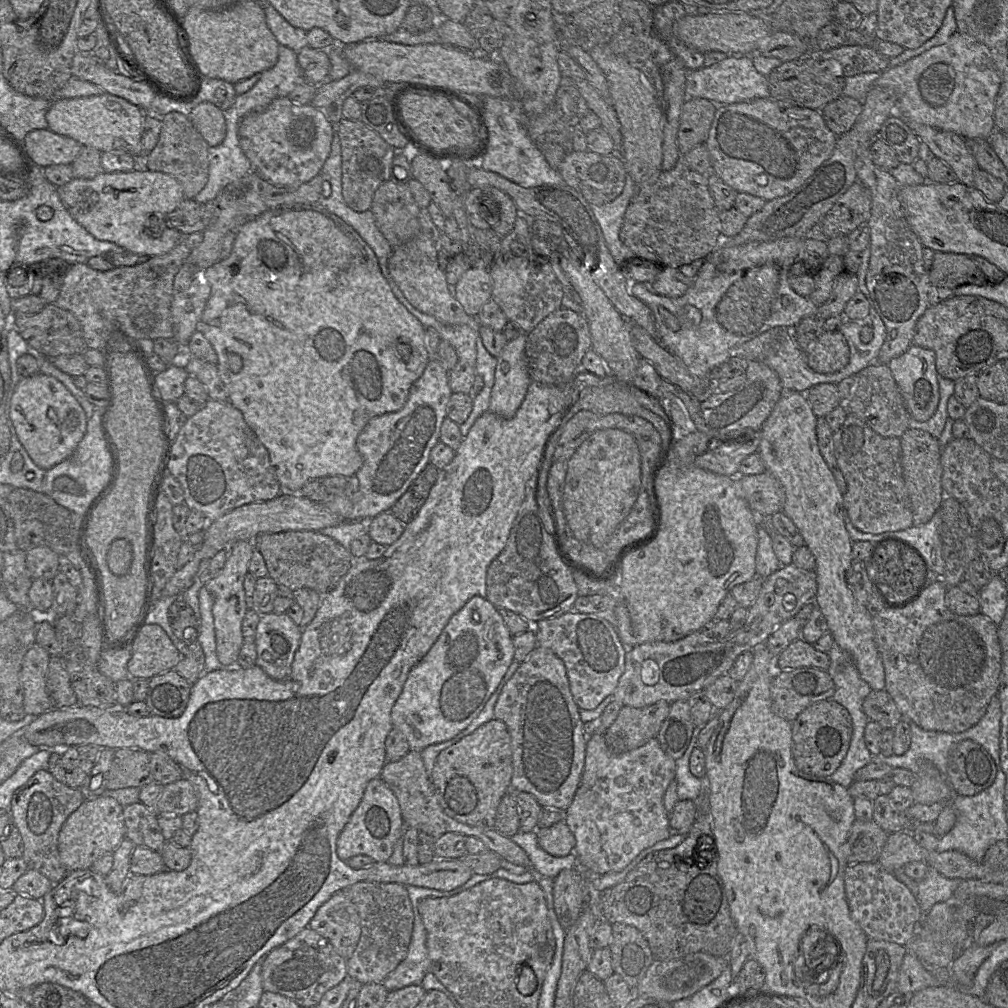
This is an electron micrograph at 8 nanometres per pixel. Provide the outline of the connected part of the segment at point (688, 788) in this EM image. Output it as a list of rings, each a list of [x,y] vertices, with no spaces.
[[[695,726],[692,732],[690,743],[681,758],[675,761],[678,800],[695,801],[701,788],[705,784],[705,779],[699,779],[692,775],[689,769],[689,758],[694,748],[697,747],[697,739],[700,729]]]

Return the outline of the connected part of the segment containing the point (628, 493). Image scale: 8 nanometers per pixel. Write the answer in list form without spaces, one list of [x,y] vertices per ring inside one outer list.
[[[620,429],[598,430],[589,436],[568,461],[563,512],[580,543],[602,547],[626,518],[641,491],[641,458],[635,438]]]

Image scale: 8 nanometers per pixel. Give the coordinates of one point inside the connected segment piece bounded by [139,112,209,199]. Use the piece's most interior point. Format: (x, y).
(181, 151)

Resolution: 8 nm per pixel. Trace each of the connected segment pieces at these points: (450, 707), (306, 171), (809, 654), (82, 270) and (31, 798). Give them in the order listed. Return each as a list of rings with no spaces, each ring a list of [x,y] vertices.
[[[480,596],[472,597],[457,613],[450,618],[428,653],[410,670],[403,685],[403,689],[391,709],[393,727],[398,729],[405,736],[410,750],[421,751],[429,745],[450,740],[464,730],[472,722],[472,720],[478,716],[478,714],[484,708],[486,702],[498,687],[510,664],[514,660],[514,646],[512,643],[512,637],[513,636],[505,625],[497,608],[486,598]]]
[[[279,97],[265,109],[247,114],[239,123],[238,140],[249,159],[252,171],[275,186],[298,187],[318,175],[331,151],[334,124],[320,109],[311,104],[294,103],[289,97]]]
[[[801,637],[790,643],[777,657],[779,669],[794,669],[799,667],[815,667],[827,671],[830,665],[828,653],[815,649]]]
[[[180,242],[168,253],[150,257],[135,266],[121,266],[108,271],[98,271],[89,267],[87,263],[71,264],[54,303],[71,312],[77,318],[82,326],[84,339],[89,349],[102,350],[108,335],[115,328],[122,329],[137,340],[156,340],[158,338],[173,340],[171,304],[174,279],[191,252],[192,250],[185,243]]]
[[[37,771],[14,794],[7,811],[11,824],[18,829],[23,841],[23,859],[28,869],[34,869],[47,877],[52,884],[58,884],[69,873],[60,860],[58,838],[62,826],[69,816],[85,801],[82,792],[71,788],[58,780],[47,771]]]

